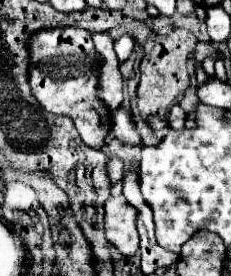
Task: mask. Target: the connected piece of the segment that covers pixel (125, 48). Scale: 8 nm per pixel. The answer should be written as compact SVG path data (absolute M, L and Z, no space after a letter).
M123 35L123 37L119 37L117 41L115 41L115 53L117 53L117 61L119 61L119 65L133 53L133 39L129 37L129 35Z

